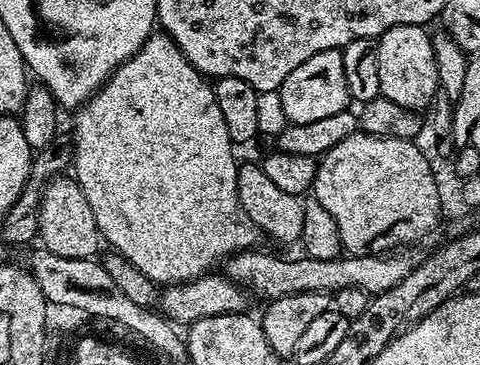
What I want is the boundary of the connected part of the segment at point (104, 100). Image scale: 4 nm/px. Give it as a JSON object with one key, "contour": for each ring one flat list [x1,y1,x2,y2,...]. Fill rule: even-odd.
{"contour":[[155,31,137,51,121,67,101,85,93,97,79,105,74,117,73,162,72,173,79,187,84,191,88,204,92,207,92,215,96,215,98,232,111,245,115,254,123,256,128,263,143,272,158,287,179,285,181,281,192,281,209,274,214,264,221,262,232,253,244,249,244,239,250,238,248,227,242,221,245,212,240,207,240,199,236,191,236,175,239,158,234,158,236,146,228,135,228,126,224,123,224,115,220,115,220,106,216,104,214,86,203,74,198,72,192,63,176,47,172,38,161,31]]}

